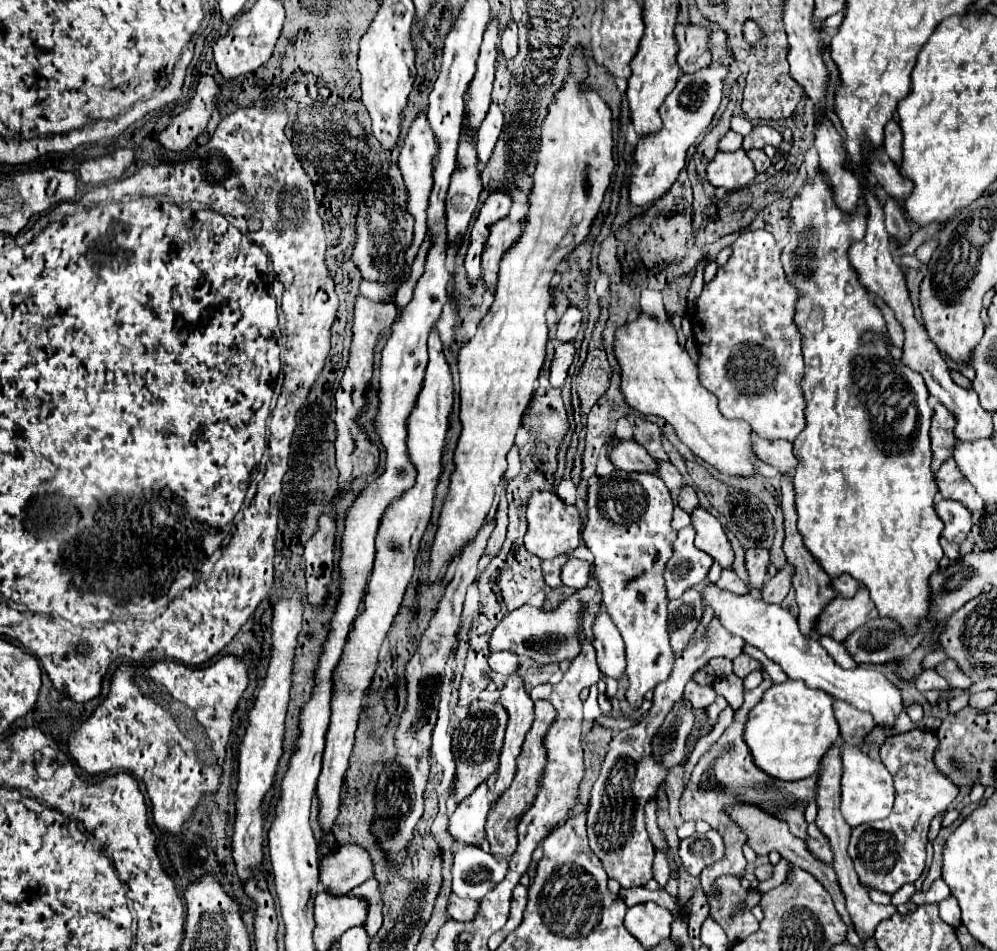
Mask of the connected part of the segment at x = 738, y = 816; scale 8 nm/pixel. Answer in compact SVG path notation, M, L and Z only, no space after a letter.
M734 803L734 805L728 805L726 811L728 811L728 817L730 817L732 821L736 821L736 825L738 825L738 827L742 829L742 833L746 835L746 839L748 839L746 843L748 843L758 855L768 855L772 849L776 849L776 851L780 851L782 857L790 859L792 865L796 865L796 867L800 867L800 869L812 873L812 875L824 885L824 889L832 895L834 907L836 907L836 911L840 913L842 921L850 923L850 915L848 915L848 911L846 911L846 907L844 907L844 895L842 895L842 891L840 891L840 887L838 887L838 879L836 879L834 869L832 869L830 865L824 865L822 861L818 861L818 859L806 849L806 841L790 833L786 821L780 821L780 819L776 819L774 815L768 815L762 807L758 807L758 805L754 805L754 803Z

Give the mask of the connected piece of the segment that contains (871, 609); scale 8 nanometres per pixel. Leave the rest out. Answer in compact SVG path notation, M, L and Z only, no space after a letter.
M860 589L856 597L844 599L836 597L832 599L826 609L818 617L816 635L832 637L834 641L844 641L852 631L868 623L870 619L876 619L878 611L868 595L866 589Z

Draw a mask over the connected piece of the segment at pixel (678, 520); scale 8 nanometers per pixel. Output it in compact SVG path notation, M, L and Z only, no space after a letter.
M674 505L674 517L672 517L672 527L676 529L676 531L680 531L682 527L686 527L686 525L690 525L690 515L688 513L684 513L678 505Z

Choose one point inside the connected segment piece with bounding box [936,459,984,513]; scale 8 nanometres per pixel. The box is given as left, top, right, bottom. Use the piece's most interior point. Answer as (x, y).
(951, 483)

